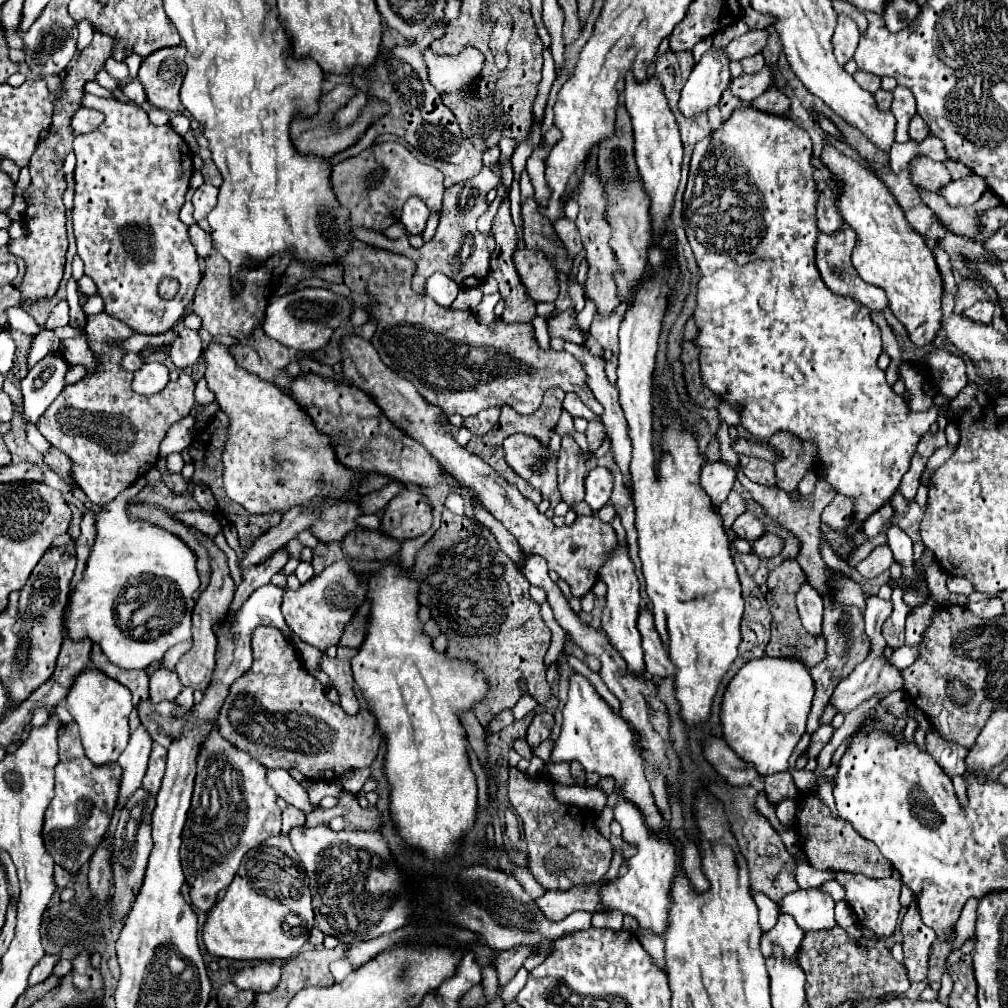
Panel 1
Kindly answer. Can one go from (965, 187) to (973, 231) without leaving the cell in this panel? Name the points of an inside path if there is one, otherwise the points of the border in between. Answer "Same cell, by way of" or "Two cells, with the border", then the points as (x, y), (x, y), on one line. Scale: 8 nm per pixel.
Two cells, with the border (939, 193), (948, 201), (948, 204), (969, 206), (977, 202), (980, 196), (988, 189)

